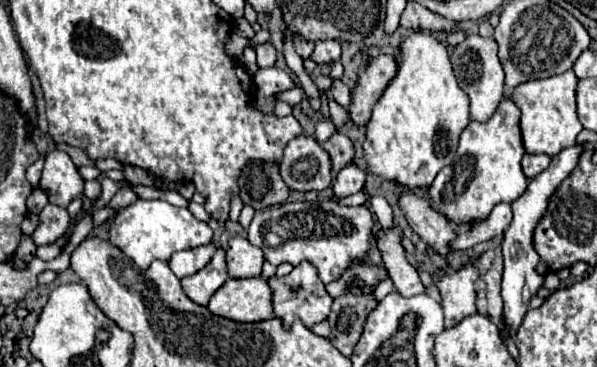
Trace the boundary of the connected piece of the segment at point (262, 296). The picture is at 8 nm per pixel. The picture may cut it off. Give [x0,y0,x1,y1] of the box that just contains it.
[207,277,273,323]

